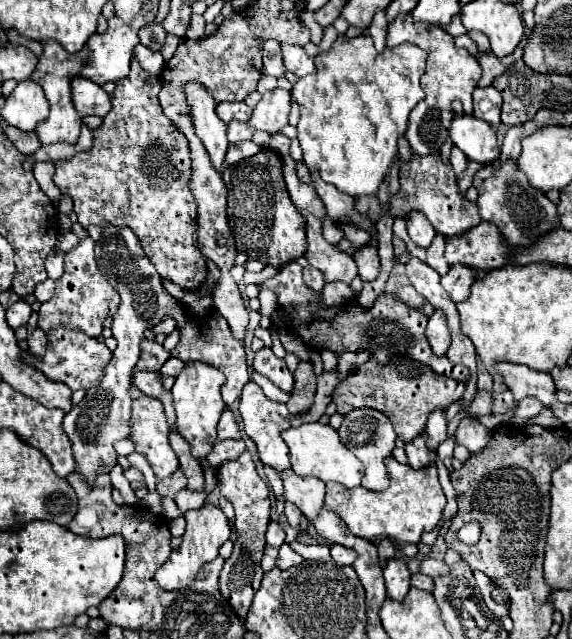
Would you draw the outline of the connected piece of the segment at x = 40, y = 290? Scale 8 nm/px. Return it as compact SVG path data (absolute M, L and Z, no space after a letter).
M45 279L45 281L37 283L33 295L35 295L37 301L43 303L43 301L49 301L49 297L53 295L53 289L55 289L55 281L53 281L53 279Z

